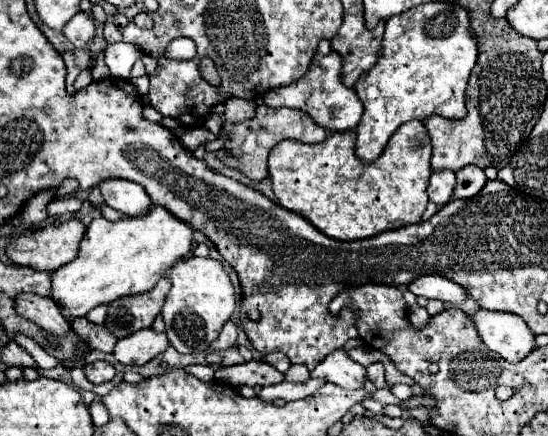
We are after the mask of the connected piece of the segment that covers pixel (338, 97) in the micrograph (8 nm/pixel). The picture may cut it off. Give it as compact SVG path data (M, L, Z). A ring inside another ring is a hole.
M329 53L320 59L318 65L312 65L302 77L302 81L296 81L294 85L286 89L272 89L264 97L258 99L258 105L268 105L268 107L298 107L306 109L310 117L314 117L320 125L326 125L330 131L350 131L356 129L360 117L362 117L362 101L354 93L352 87L346 87L342 83L342 55Z

